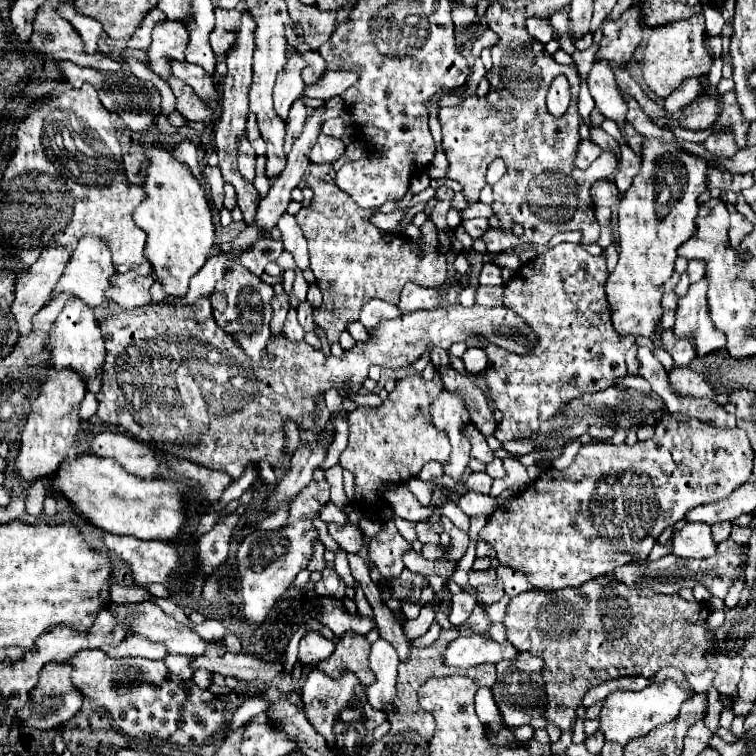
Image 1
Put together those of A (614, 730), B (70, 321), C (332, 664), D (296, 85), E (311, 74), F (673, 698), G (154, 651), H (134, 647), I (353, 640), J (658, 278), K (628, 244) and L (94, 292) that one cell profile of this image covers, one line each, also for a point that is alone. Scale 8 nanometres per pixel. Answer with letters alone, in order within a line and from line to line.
A F
B
C I
D
E
G H
J K
L

